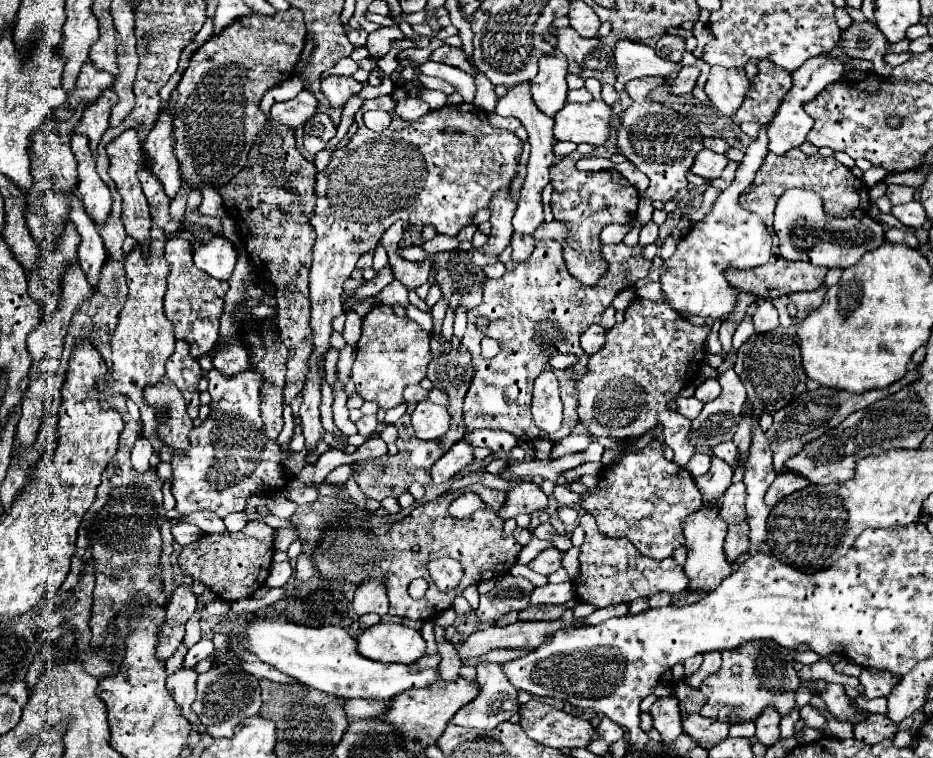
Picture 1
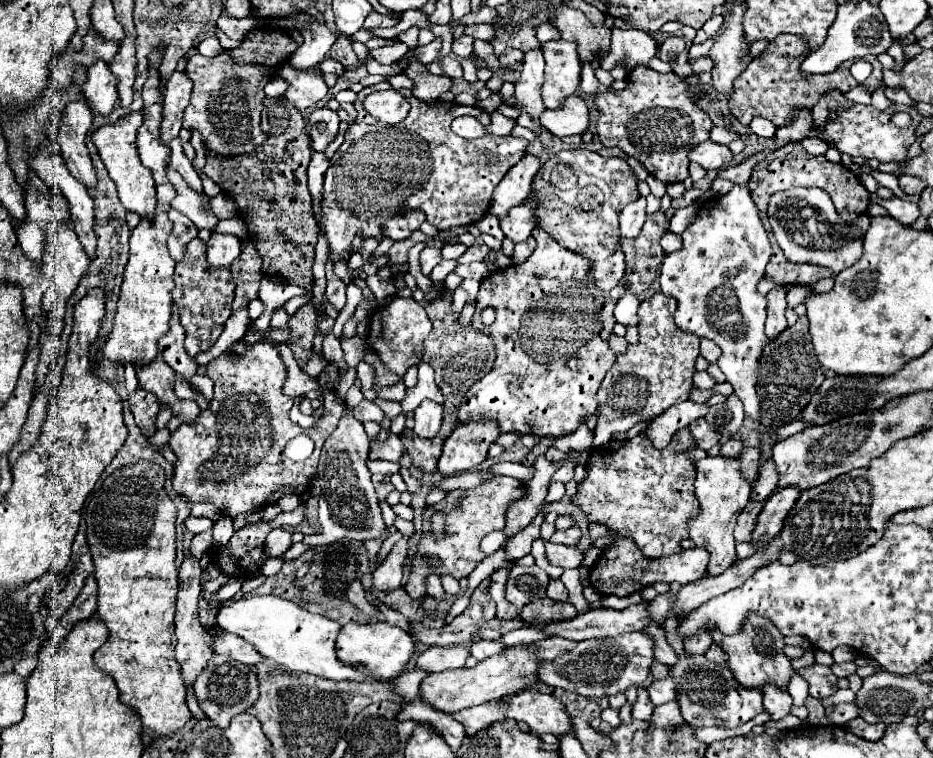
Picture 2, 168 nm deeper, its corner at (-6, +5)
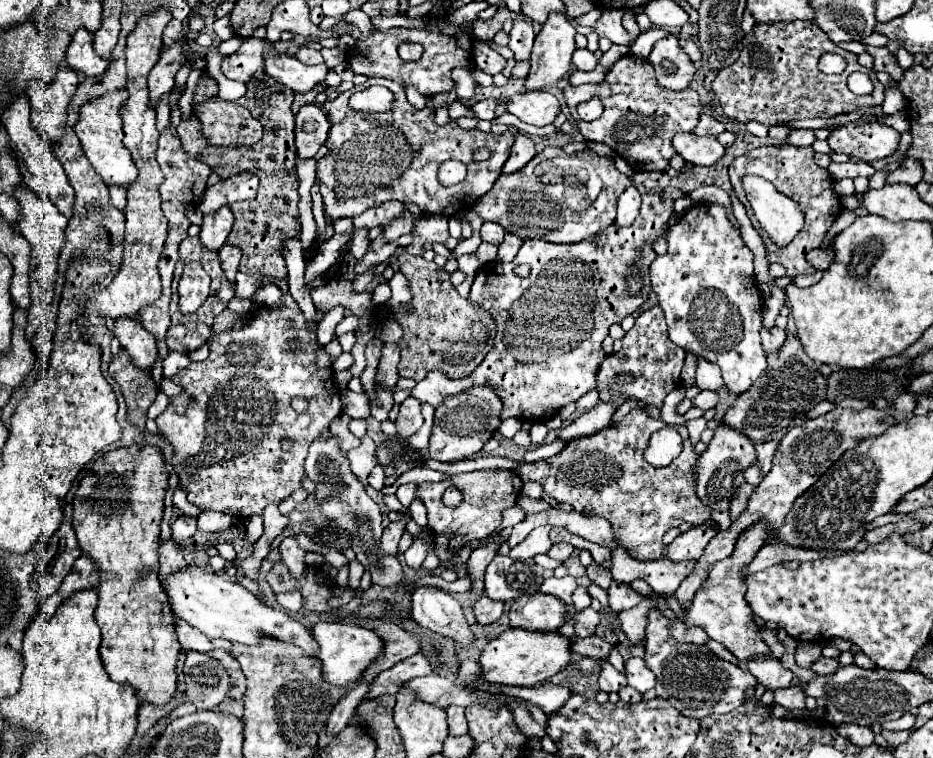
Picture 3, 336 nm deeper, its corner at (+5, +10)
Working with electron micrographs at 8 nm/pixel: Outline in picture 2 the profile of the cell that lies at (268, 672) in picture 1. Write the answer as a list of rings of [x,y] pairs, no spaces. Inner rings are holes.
[[[219,631],[217,635],[219,639],[213,643],[215,653],[227,655],[229,659],[235,659],[243,665],[257,665],[263,661],[263,655],[259,655],[259,651],[255,651],[247,641],[239,639],[237,635],[231,635],[227,631]]]

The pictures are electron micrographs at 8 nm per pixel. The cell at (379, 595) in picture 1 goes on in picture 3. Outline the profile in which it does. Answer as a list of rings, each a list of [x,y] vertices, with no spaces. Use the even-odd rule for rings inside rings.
[[[402,508],[398,510],[400,514],[404,514],[408,520],[394,520],[386,526],[384,534],[382,534],[382,550],[388,552],[388,554],[398,554],[398,542],[406,530],[406,524],[412,520],[412,514],[408,508]]]

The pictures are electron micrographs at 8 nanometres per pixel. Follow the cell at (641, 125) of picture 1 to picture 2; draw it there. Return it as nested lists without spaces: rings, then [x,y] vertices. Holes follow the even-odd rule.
[[[635,67],[627,77],[627,87],[623,91],[601,91],[597,93],[599,123],[597,135],[605,147],[619,147],[627,155],[639,159],[645,169],[663,183],[683,183],[689,177],[689,151],[691,147],[709,139],[713,127],[709,115],[699,109],[693,101],[693,95],[687,91],[687,81],[679,79],[675,73],[657,73],[649,67]]]

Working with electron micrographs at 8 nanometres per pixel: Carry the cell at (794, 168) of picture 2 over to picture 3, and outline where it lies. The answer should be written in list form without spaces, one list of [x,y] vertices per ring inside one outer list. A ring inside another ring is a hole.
[[[784,144],[784,146],[762,146],[762,148],[756,148],[756,150],[746,152],[740,158],[736,158],[730,164],[728,174],[730,174],[732,188],[738,194],[742,192],[742,176],[754,174],[754,176],[766,178],[768,182],[772,182],[776,186],[776,190],[780,190],[782,194],[786,194],[792,200],[800,202],[800,208],[804,210],[804,228],[800,230],[800,234],[788,246],[784,246],[784,248],[776,246],[762,230],[760,230],[760,236],[762,236],[762,240],[766,244],[766,258],[768,258],[768,262],[782,264],[790,278],[794,278],[798,274],[814,274],[816,270],[806,262],[806,254],[820,246],[820,242],[826,236],[826,230],[830,228],[834,218],[842,212],[842,206],[840,206],[840,198],[832,192],[832,182],[834,182],[832,176],[828,174],[828,170],[820,168],[814,162],[812,146],[796,148],[796,146]]]

